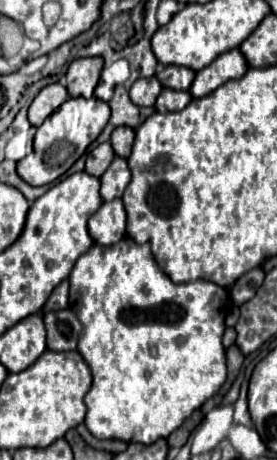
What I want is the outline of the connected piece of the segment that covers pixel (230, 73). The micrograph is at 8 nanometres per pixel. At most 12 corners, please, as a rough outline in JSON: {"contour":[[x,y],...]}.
{"contour":[[238,49],[196,71],[188,93],[196,99],[246,73]]}

